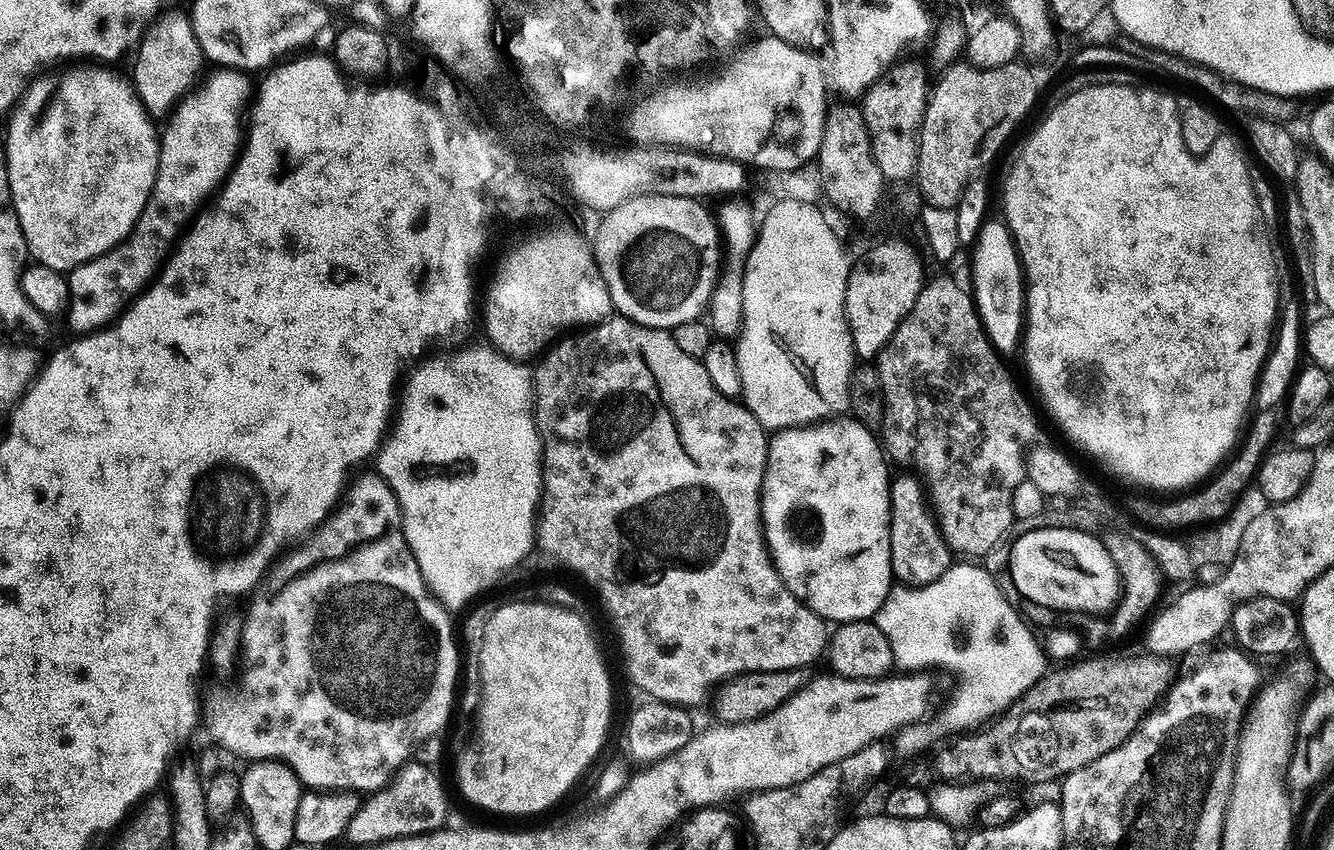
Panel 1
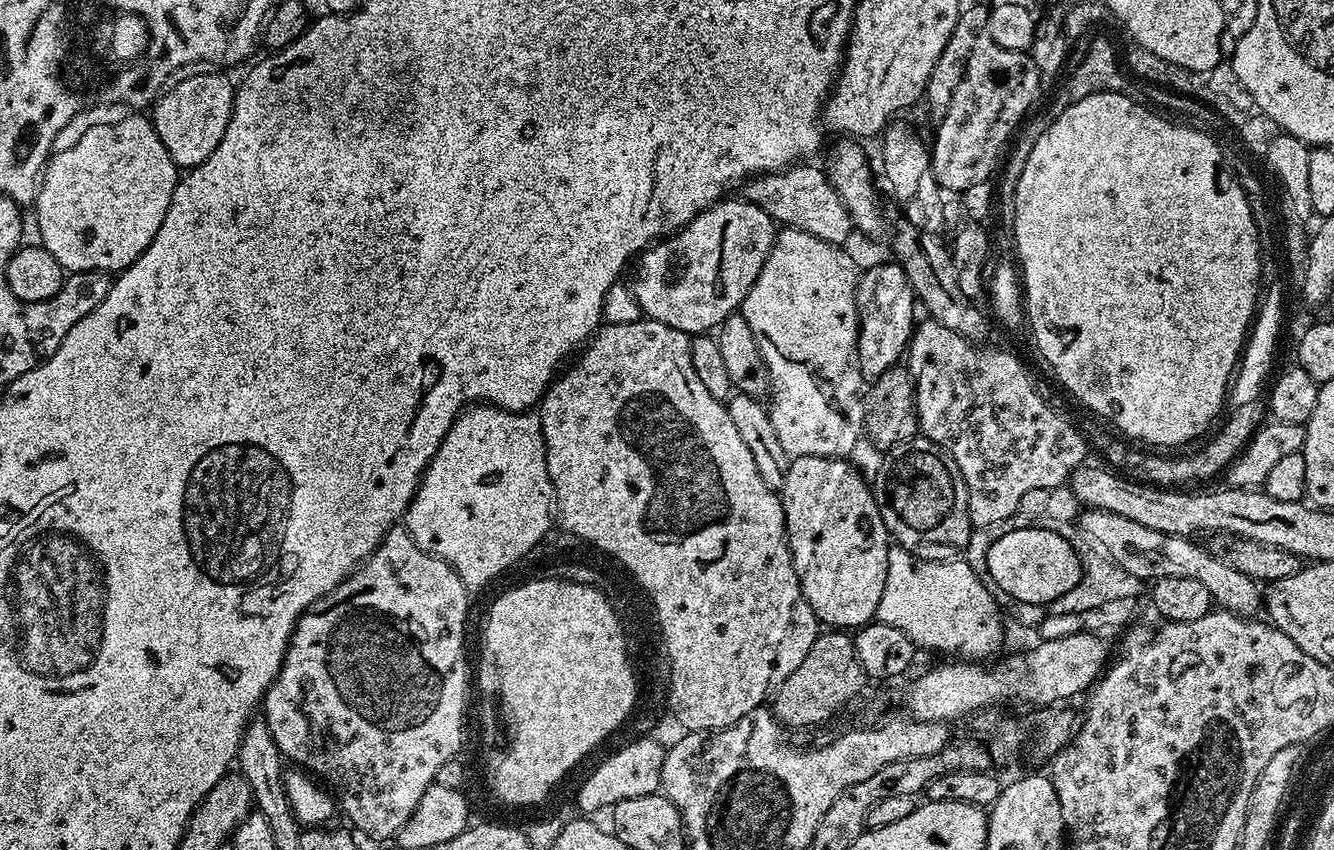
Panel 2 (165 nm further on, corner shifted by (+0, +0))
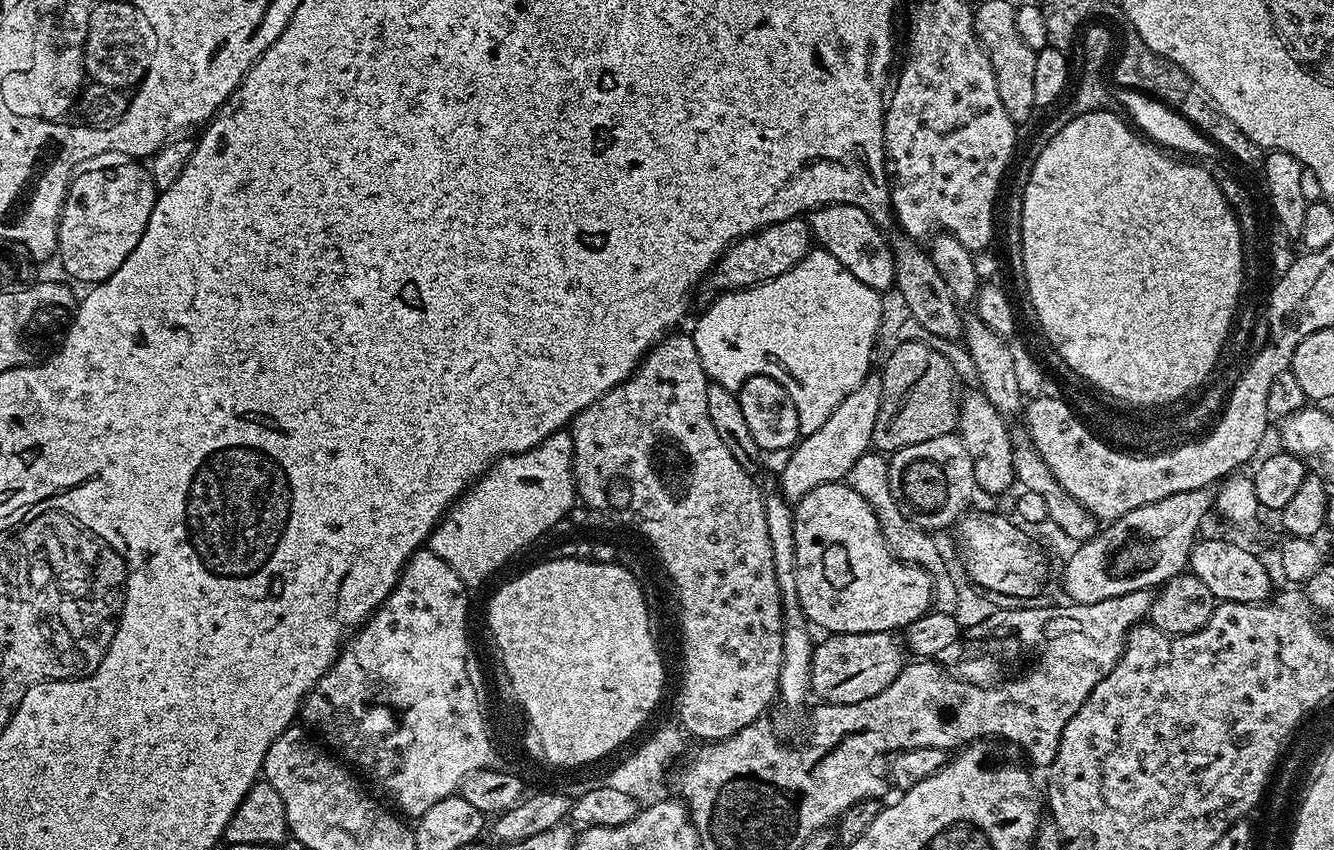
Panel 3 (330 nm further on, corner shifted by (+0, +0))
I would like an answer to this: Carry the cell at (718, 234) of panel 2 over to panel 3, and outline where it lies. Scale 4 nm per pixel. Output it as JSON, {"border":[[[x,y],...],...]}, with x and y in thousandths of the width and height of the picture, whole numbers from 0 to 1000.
{"border":[[[596,254],[585,264],[575,264],[573,268],[550,284],[537,306],[532,321],[532,331],[535,338],[540,339],[537,341],[564,339],[567,334],[583,327],[583,322],[589,322],[589,318],[594,315],[609,291],[610,279],[605,258]]]}

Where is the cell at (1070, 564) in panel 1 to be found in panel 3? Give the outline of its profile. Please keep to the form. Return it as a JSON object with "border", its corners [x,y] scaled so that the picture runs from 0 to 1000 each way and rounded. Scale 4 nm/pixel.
{"border":[[[731,600],[720,607],[715,621],[717,645],[720,656],[720,668],[723,679],[726,676],[729,682],[726,684],[732,693],[769,704],[783,691],[784,654],[780,644],[766,626],[764,615],[756,612],[753,607],[746,607],[744,602]]]}

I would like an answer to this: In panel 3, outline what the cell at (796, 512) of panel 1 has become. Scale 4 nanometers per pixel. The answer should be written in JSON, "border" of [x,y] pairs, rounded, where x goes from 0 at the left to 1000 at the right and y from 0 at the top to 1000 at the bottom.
{"border":[[[627,567],[626,569],[617,569],[610,576],[607,576],[607,581],[604,581],[596,594],[595,638],[597,639],[597,680],[598,692],[598,704],[601,718],[603,720],[606,731],[612,739],[618,739],[617,742],[621,746],[627,744],[669,744],[669,741],[677,741],[681,734],[687,728],[694,724],[700,711],[700,678],[699,674],[695,673],[693,668],[690,668],[687,664],[677,664],[675,659],[672,659],[671,652],[664,642],[664,638],[661,633],[661,624],[658,619],[658,609],[655,609],[655,605],[652,600],[652,595],[646,586],[646,581],[643,581],[640,575],[636,573],[635,568]]]}

